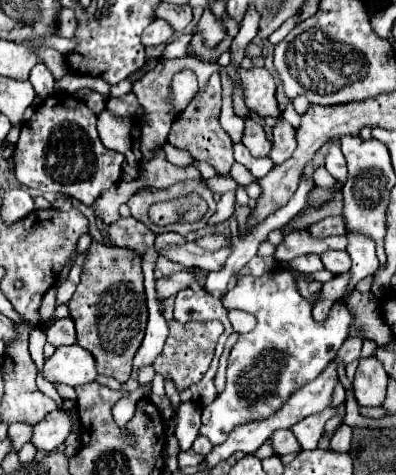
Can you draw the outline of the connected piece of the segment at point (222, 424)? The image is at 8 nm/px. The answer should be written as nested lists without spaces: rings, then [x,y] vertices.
[[[276,267],[260,277],[254,277],[254,275],[240,277],[236,287],[226,291],[226,295],[222,297],[224,307],[242,309],[246,313],[252,313],[258,319],[258,325],[250,333],[240,335],[240,339],[232,347],[230,357],[228,357],[228,367],[226,367],[226,389],[210,405],[202,407],[200,435],[208,437],[212,441],[212,445],[224,443],[228,433],[236,425],[272,417],[284,405],[284,401],[288,401],[288,397],[292,397],[292,393],[296,393],[296,389],[302,389],[304,385],[308,385],[308,381],[314,381],[324,371],[324,367],[336,357],[336,351],[340,349],[340,345],[344,343],[344,339],[350,333],[350,325],[354,323],[354,313],[342,301],[334,301],[334,305],[328,311],[328,317],[318,323],[312,317],[312,309],[318,301],[322,301],[322,293],[318,293],[318,297],[314,301],[304,299],[296,291],[292,275],[282,267]]]

